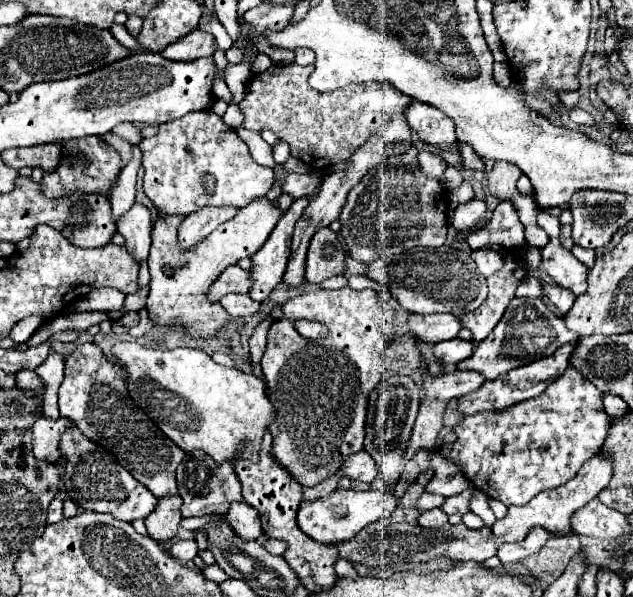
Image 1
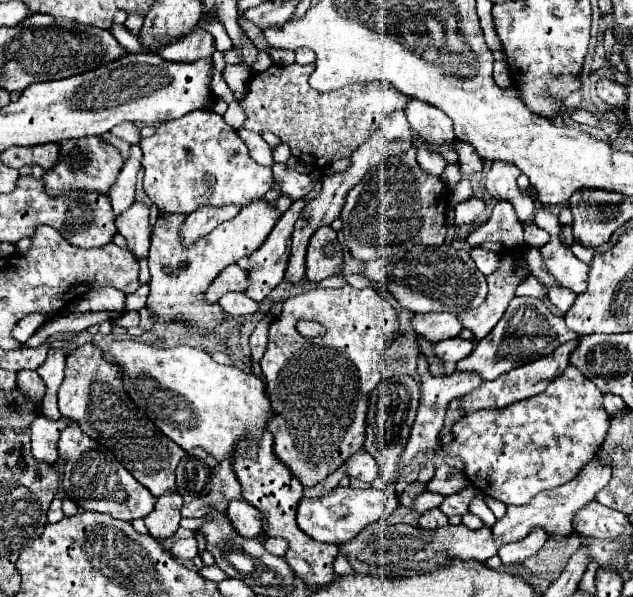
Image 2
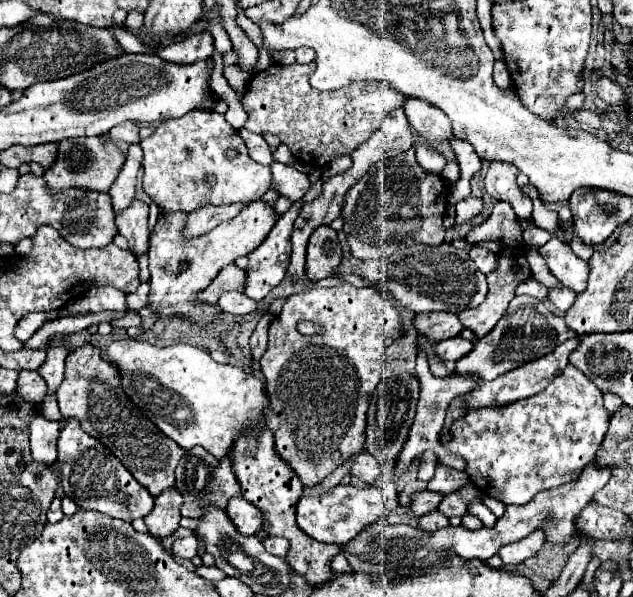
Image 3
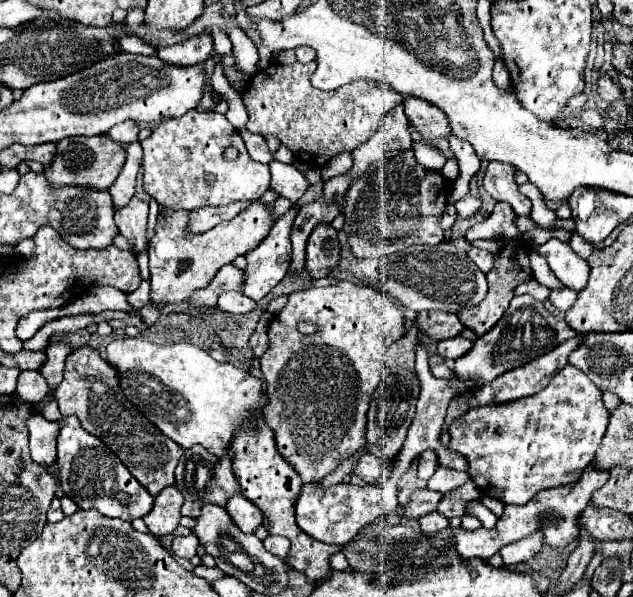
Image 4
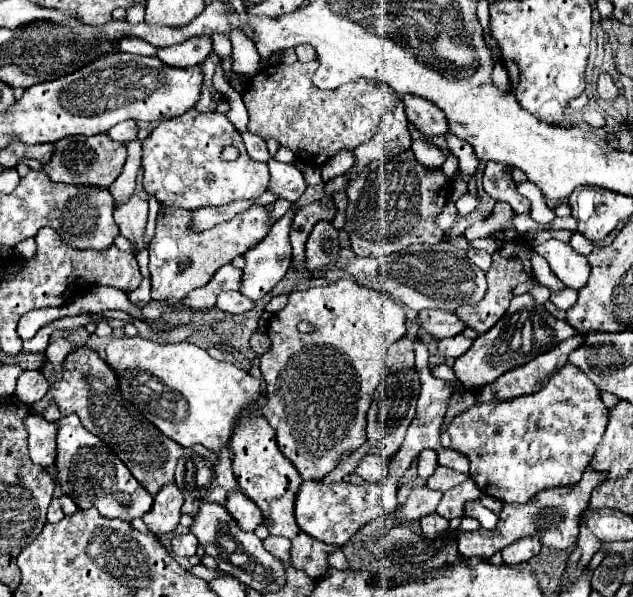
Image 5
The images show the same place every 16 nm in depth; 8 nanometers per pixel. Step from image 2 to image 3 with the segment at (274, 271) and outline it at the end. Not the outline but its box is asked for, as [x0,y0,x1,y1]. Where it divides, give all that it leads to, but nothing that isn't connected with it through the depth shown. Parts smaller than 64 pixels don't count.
[244,202,302,302]

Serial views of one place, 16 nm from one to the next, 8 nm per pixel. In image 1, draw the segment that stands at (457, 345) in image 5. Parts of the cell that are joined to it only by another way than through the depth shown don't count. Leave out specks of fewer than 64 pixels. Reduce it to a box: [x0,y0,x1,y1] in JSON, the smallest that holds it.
[434,340,474,364]

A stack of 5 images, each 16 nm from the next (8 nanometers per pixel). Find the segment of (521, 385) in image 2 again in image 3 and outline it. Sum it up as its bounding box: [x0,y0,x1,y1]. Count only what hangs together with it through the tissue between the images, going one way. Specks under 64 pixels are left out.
[464,338,580,408]

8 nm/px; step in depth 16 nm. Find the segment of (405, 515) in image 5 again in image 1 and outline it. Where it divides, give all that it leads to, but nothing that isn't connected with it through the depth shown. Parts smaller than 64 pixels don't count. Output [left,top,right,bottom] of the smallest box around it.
[416,492,444,512]

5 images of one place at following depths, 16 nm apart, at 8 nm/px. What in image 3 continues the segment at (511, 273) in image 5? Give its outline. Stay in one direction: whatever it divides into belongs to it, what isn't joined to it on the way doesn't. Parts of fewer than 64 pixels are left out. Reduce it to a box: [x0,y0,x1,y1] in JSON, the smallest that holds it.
[458,244,532,338]

